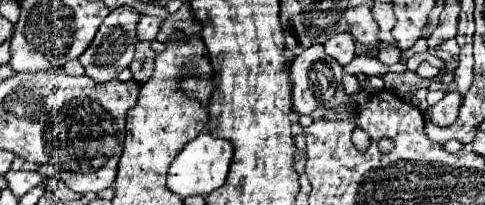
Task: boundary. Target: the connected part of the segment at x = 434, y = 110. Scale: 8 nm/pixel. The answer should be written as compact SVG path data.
M446 93L444 99L440 99L436 105L432 105L426 113L430 115L430 121L440 125L440 127L448 127L456 121L460 111L460 95L458 93Z

